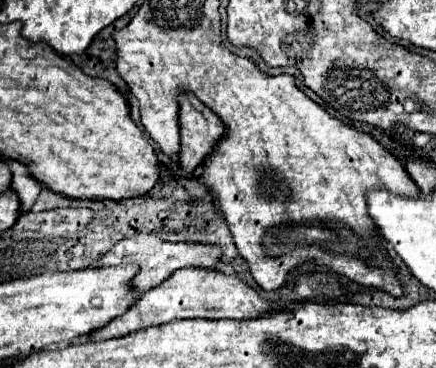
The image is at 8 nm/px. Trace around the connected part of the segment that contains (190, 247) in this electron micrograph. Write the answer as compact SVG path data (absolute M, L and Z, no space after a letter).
M135 233L127 239L121 239L111 247L109 253L105 253L101 259L95 261L97 267L107 267L107 265L139 265L139 273L131 279L129 287L135 293L145 293L159 285L163 279L167 279L173 271L183 269L183 267L213 267L221 257L221 251L217 247L207 247L207 245L195 245L195 243L167 243L161 241L155 235L149 233Z

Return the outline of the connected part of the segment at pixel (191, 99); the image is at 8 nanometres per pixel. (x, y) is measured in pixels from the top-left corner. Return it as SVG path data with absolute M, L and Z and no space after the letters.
M183 93L181 99L181 115L179 115L179 125L181 125L181 159L179 159L179 169L189 175L193 173L203 157L211 151L215 139L221 139L225 133L225 127L221 119L205 107L193 93Z

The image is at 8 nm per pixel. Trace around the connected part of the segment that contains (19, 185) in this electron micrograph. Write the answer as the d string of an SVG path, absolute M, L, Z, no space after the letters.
M5 159L5 165L13 173L13 185L11 185L11 189L17 193L17 197L21 201L21 213L29 213L31 207L35 205L37 197L39 197L41 183L31 175L29 167L23 165L21 161Z

